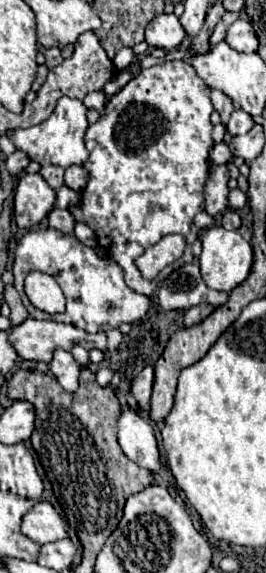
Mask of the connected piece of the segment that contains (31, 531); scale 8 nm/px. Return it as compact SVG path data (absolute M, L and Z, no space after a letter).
M46 500L38 502L24 518L22 518L22 532L38 544L48 544L56 540L64 540L68 536L66 522L54 510L54 506Z

